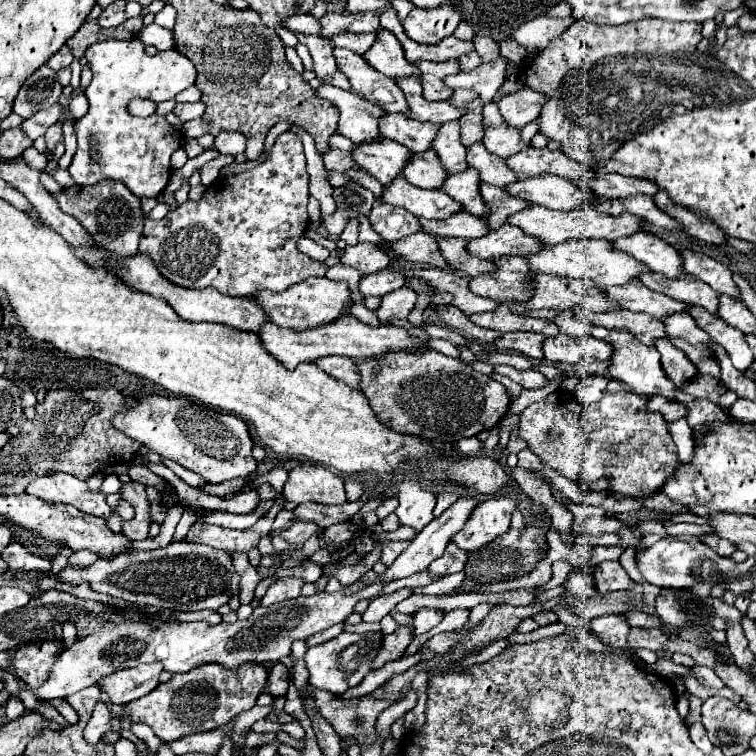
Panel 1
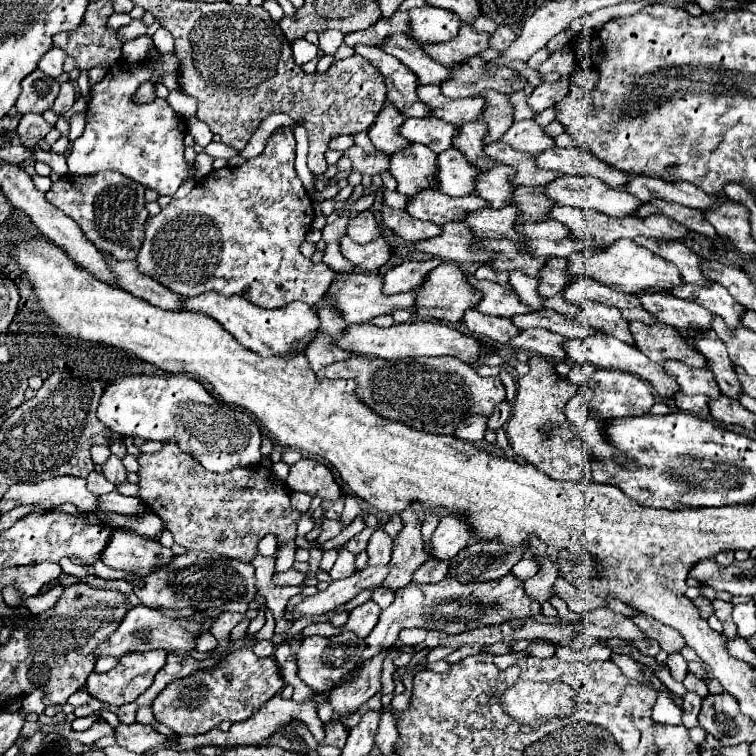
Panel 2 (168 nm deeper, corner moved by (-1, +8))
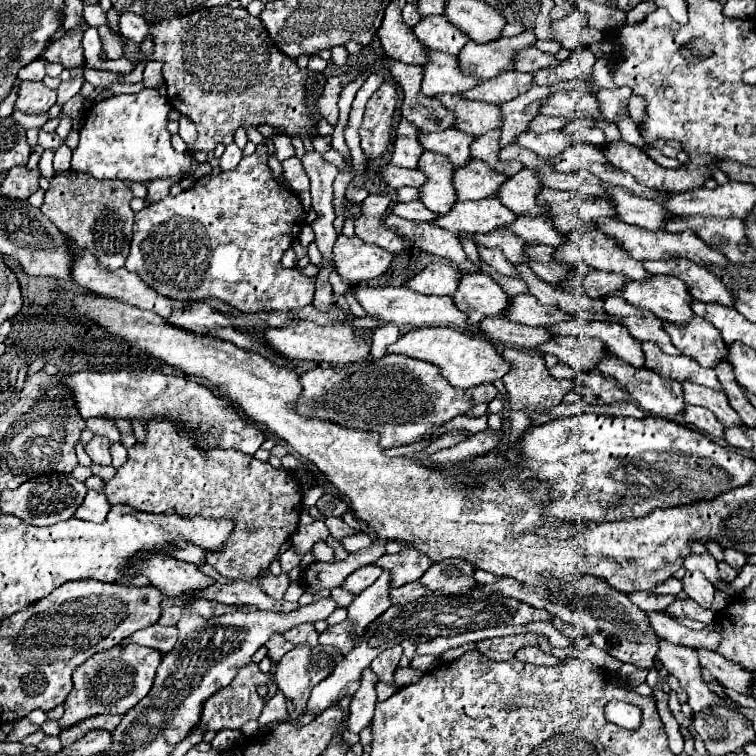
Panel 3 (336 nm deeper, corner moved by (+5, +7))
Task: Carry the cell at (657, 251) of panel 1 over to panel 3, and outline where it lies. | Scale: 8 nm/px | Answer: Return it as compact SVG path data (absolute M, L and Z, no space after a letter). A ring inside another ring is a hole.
M671 258L667 262L643 262L649 274L669 274L681 278L687 286L689 292L699 300L699 302L717 302L723 306L733 306L735 296L733 290L727 288L715 274L711 274L707 268L693 264L689 260L677 260Z

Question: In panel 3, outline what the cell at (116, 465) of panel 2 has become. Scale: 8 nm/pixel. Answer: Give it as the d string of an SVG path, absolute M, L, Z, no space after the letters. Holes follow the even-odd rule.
M93 436L89 444L85 444L85 452L89 454L89 458L101 466L109 466L111 464L111 454L109 454L109 446L111 442L105 436Z

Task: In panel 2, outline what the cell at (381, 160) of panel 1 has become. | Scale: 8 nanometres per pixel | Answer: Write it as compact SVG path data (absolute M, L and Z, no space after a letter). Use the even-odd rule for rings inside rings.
M417 143L397 151L397 155L389 155L389 171L397 181L397 191L415 195L421 189L435 187L435 157L429 147Z

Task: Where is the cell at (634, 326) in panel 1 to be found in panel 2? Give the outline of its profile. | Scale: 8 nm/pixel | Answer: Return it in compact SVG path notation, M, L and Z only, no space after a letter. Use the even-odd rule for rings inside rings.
M657 319L651 325L633 321L633 337L637 347L649 359L679 359L689 367L705 367L705 357L691 349L681 339L679 331L673 331L673 327L665 327L665 323L657 323Z

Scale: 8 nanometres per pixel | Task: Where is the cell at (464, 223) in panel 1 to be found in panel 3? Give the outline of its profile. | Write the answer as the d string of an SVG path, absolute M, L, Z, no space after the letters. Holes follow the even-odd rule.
M519 216L513 224L509 224L509 230L527 244L551 244L551 246L561 246L565 242L565 234L555 230L551 220L547 216L543 218L529 218L529 216Z

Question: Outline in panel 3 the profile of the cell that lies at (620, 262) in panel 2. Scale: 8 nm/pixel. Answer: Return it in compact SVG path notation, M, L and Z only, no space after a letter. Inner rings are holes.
M651 276L651 280L629 280L621 296L641 310L653 312L657 318L669 324L687 324L693 316L693 296L687 292L687 284L675 276Z

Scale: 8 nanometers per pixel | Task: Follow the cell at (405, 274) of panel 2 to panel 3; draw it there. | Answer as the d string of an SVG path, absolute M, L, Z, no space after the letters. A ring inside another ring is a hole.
M431 264L421 274L411 278L407 286L419 294L451 296L455 294L461 280L461 272L449 264Z

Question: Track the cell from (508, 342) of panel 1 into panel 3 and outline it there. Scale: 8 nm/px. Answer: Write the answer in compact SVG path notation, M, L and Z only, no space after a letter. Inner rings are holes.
M555 336L537 350L541 354L555 354L563 364L569 364L577 372L595 370L599 360L607 356L605 344L599 338L589 336Z

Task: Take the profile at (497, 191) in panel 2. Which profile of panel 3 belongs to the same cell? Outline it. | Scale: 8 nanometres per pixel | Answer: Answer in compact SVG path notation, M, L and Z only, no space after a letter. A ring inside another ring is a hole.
M521 170L519 174L511 176L511 180L507 180L501 188L497 198L507 204L507 208L511 208L513 212L521 214L521 216L547 216L547 212L543 212L543 208L539 208L537 204L537 194L541 188L541 180L539 174L535 170Z

